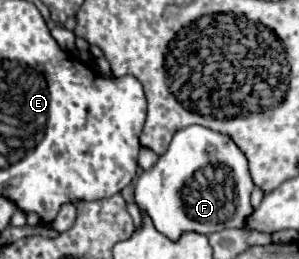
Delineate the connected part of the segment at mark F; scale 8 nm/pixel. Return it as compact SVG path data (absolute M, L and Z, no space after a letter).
M188 126L178 130L168 150L158 158L158 162L150 170L138 176L134 184L134 202L142 212L150 216L158 232L166 234L166 238L176 242L186 232L198 232L208 236L212 232L220 232L226 228L244 226L244 218L252 212L252 204L250 204L252 188L254 182L248 172L248 160L228 136L204 126Z

